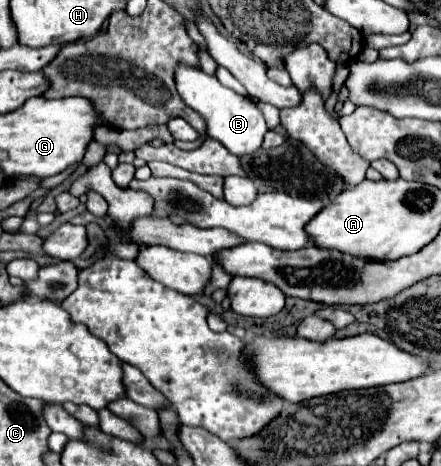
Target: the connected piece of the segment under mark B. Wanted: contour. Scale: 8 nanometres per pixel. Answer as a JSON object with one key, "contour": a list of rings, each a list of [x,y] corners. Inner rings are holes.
{"contour":[[[180,64],[174,72],[174,78],[176,78],[176,90],[180,98],[184,100],[184,104],[190,106],[194,112],[198,112],[206,120],[206,134],[222,142],[228,148],[228,152],[232,152],[234,156],[244,156],[244,154],[256,152],[256,148],[262,146],[262,140],[268,128],[266,128],[262,112],[250,98],[240,96],[234,90],[222,86],[216,80],[216,76],[210,76],[196,66]]]}

